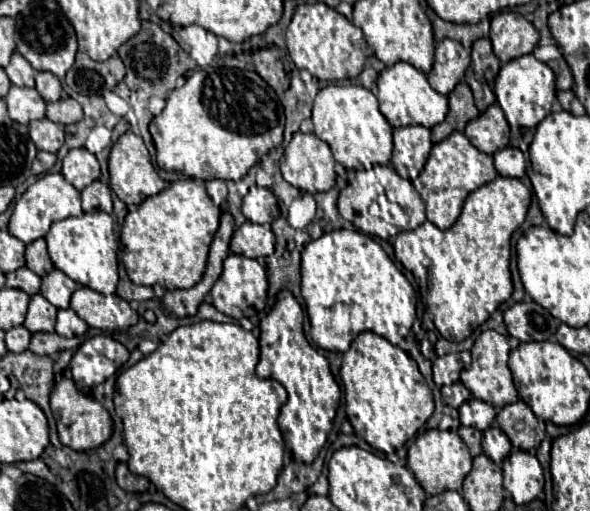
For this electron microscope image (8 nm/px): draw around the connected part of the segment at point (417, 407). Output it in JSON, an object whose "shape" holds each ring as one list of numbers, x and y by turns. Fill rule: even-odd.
{"shape":[[364,331,352,341,350,349,342,355,340,377,344,383,346,415,350,425,354,427,354,433,384,455,392,455,396,449,404,447,404,443,412,439,418,433,418,429,422,429,426,421,430,419,430,415,434,413,432,391,426,385,426,379,422,377,422,373,418,371,416,361,408,353,404,353,400,347,388,343,384,337,376,333]]}

